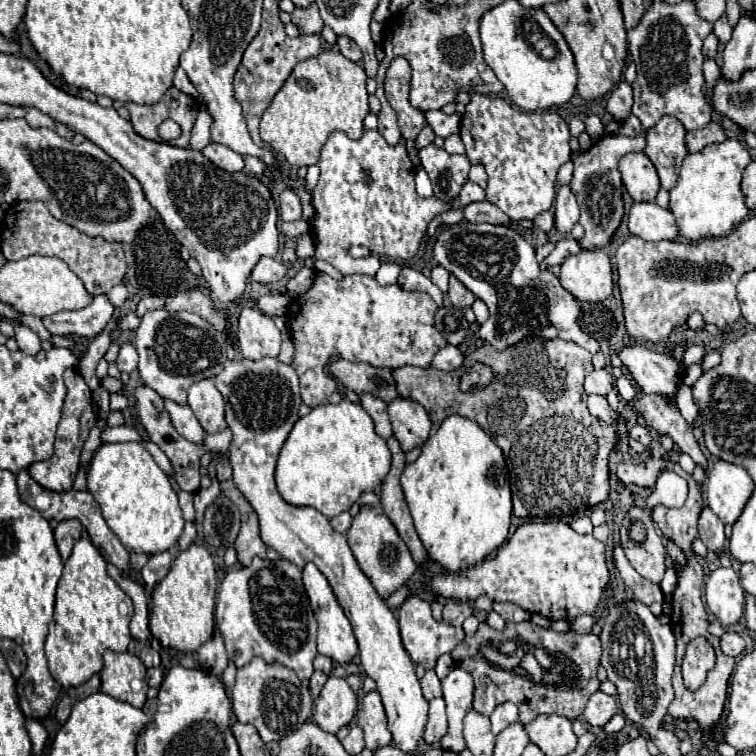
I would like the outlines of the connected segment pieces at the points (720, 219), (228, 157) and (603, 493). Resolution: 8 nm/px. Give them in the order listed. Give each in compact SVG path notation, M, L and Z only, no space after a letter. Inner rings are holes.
M728 138L722 144L710 144L696 154L688 154L678 174L676 186L670 190L670 212L676 218L678 234L686 242L700 238L728 236L746 216L746 196L742 192L742 170L750 164L748 148L738 140Z
M210 142L202 154L212 160L212 164L216 164L218 168L224 168L226 172L242 172L244 168L244 158L240 154L236 154L234 150L230 150L228 146L224 144L216 144L216 142Z
M532 336L504 352L480 346L466 354L462 368L452 372L402 366L394 368L392 376L402 398L416 400L428 410L432 432L454 412L476 420L480 428L496 440L508 464L516 518L570 520L606 502L610 494L608 456L616 444L616 428L594 418L586 408L582 384L588 374L590 358L592 354L588 350L572 342L540 340ZM496 356L502 356L502 370L496 370ZM474 362L494 366L496 380L484 390L460 392L458 380Z

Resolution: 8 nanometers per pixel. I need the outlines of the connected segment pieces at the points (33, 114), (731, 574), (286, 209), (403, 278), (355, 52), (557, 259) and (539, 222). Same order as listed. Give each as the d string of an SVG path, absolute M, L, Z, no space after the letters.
M30 108L30 110L26 112L24 120L30 124L30 128L42 128L42 126L46 126L46 128L54 128L54 126L56 126L54 120L52 120L50 116L42 114L42 112L36 110L36 108Z
M718 568L708 576L706 602L710 612L726 626L743 617L746 593L732 568Z
M284 190L280 194L280 218L282 222L294 222L300 220L300 200L296 200L296 194Z
M404 266L404 268L400 270L400 286L402 286L404 290L428 292L428 294L436 300L438 306L442 304L442 292L440 292L440 288L438 288L436 284L432 284L430 278L426 278L426 276L424 276L422 272L418 272L418 270L412 270L412 268Z
M338 36L336 44L338 44L340 52L342 52L348 60L352 60L352 62L360 62L360 60L362 60L362 52L360 52L360 48L356 46L354 40L350 40L350 38L346 38L346 36Z
M562 238L562 240L556 244L554 252L552 252L544 262L542 262L542 268L562 264L566 256L570 256L570 254L578 254L578 252L582 252L582 250L584 250L584 248L580 246L578 240L574 240L574 238Z
M542 212L532 222L540 232L550 232L554 226L554 216L552 216L552 212Z

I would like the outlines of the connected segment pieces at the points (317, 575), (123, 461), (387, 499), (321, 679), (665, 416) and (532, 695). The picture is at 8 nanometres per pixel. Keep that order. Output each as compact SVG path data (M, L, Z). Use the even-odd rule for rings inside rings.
M306 564L302 574L304 574L304 588L306 588L306 594L310 598L310 604L312 604L312 610L314 610L314 618L316 618L316 624L318 624L318 652L322 656L332 658L340 666L352 662L352 658L358 654L356 638L354 638L354 632L352 632L352 626L350 626L348 618L344 616L340 604L336 602L336 596L332 592L326 576L314 564Z
M138 442L102 444L88 468L88 490L100 504L106 524L128 552L158 554L172 548L182 534L184 518L178 496L168 476Z
M396 438L388 440L388 448L392 452L392 468L386 476L386 480L382 482L380 506L384 508L386 516L392 520L396 530L400 532L402 540L408 544L414 560L418 564L424 564L426 562L426 550L424 550L424 546L422 546L422 542L414 530L414 524L412 524L412 518L408 512L408 504L406 504L404 492L400 486L400 474L406 466L406 458L404 458L404 452L402 452L400 442Z
M314 672L314 674L312 674L312 678L310 678L310 694L312 694L314 698L320 694L322 686L326 684L326 680L328 680L328 676L322 674L322 672Z
M642 394L634 400L632 410L644 418L648 428L660 434L668 434L674 444L680 446L680 452L686 452L698 466L706 468L706 458L692 434L692 426L682 418L670 396Z
M486 622L478 626L478 632L474 636L466 636L452 652L452 660L458 668L464 668L474 676L474 710L488 716L492 710L502 702L514 702L520 710L520 720L530 722L538 714L550 714L556 712L564 718L578 718L584 712L584 706L588 698L600 688L600 682L596 678L596 670L600 664L600 640L596 634L578 634L578 632L554 632L550 628L540 628L532 622L508 622L508 626L498 632L490 628ZM506 640L528 640L528 644L544 644L544 652L550 654L550 662L544 664L544 682L534 684L528 676L520 676L514 670L502 670L494 664L490 664L482 654L480 648L488 644L500 644Z

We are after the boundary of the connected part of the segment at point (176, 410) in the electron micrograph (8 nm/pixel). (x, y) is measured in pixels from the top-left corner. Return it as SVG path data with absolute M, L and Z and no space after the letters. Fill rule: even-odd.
M164 400L164 404L166 404L166 410L168 410L172 424L178 430L178 434L188 438L190 442L200 442L204 438L204 430L198 424L190 406L182 406L182 404L176 404L172 400Z

